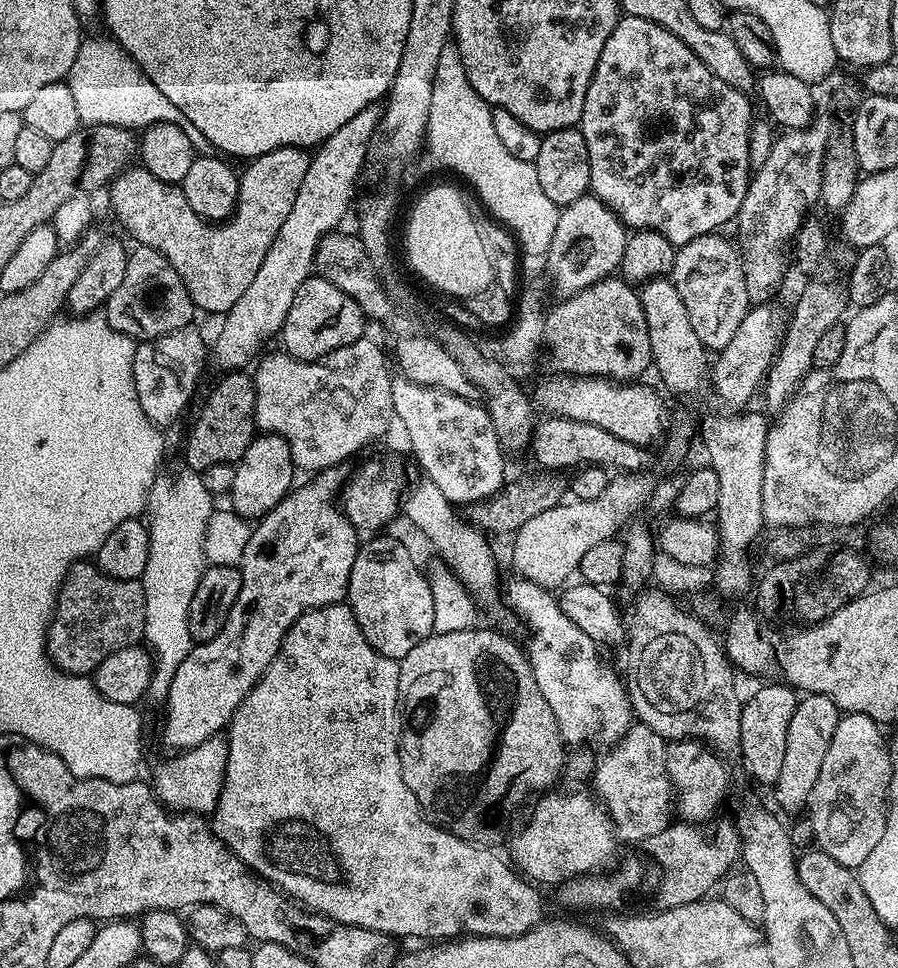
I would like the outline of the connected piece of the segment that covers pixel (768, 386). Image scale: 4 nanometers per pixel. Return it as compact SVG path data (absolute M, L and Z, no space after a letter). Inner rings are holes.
M808 284L804 293L796 300L796 309L791 309L788 317L788 326L784 330L784 339L776 356L772 359L772 365L768 367L768 374L762 385L763 407L769 413L779 414L798 390L805 376L812 371L814 362L814 349L822 339L825 330L830 330L832 324L841 323L845 315L846 292L843 287L836 284Z

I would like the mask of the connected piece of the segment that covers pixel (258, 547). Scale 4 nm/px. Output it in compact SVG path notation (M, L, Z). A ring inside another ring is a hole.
M347 467L325 468L311 477L309 484L293 487L287 496L260 520L255 521L250 542L246 542L246 554L238 565L242 574L242 590L226 618L226 626L218 630L210 642L193 643L186 662L178 666L164 712L164 740L172 750L193 748L212 736L221 735L232 723L232 715L242 706L246 694L266 674L266 670L280 655L284 635L294 626L302 614L315 608L341 603L348 595L350 570L354 566L356 551L362 543L358 529L349 522L343 507L338 503L342 489L350 479Z

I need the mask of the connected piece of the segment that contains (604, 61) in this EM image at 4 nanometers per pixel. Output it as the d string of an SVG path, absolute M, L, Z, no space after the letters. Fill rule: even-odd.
M621 15L619 22L614 26L610 38L606 38L606 46L602 46L602 54L596 63L596 72L592 75L590 86L586 90L586 98L582 106L582 118L578 125L582 138L586 138L586 154L590 154L590 182L588 183L591 195L597 196L607 208L612 211L624 227L629 230L647 230L662 234L674 245L688 244L699 236L711 236L723 224L728 224L740 215L742 198L746 198L750 169L750 132L754 127L752 121L752 104L745 93L734 90L734 86L726 86L722 78L718 78L712 69L706 67L670 30L658 26L658 22L650 22L646 18Z

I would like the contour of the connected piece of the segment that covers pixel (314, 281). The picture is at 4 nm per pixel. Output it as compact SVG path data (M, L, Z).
M313 274L298 286L298 294L294 294L294 303L290 305L290 314L286 314L278 340L284 343L283 351L296 360L322 360L329 352L361 339L365 335L364 324L365 314L350 294L342 294L334 282Z

